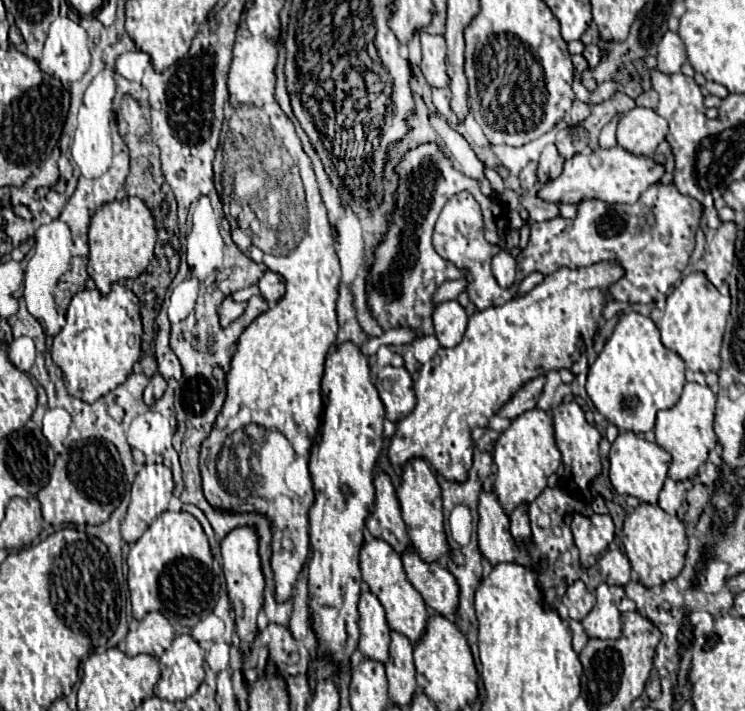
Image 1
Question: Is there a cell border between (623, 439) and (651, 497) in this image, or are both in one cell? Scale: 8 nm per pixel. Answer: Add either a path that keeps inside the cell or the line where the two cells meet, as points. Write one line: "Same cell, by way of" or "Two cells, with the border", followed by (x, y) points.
Same cell, by way of (642, 477), (645, 494)

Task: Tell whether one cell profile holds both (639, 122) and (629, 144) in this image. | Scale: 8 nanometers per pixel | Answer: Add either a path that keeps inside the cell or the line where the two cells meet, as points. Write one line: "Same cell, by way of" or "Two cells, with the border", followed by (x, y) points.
Same cell, by way of (626, 130)

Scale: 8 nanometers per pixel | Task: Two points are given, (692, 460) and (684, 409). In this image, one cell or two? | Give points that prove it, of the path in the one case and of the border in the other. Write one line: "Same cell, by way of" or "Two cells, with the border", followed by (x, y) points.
Same cell, by way of (689, 463), (686, 422)

